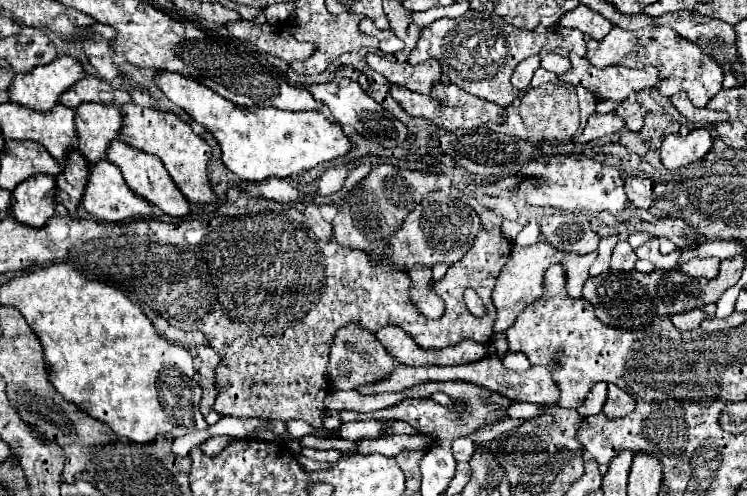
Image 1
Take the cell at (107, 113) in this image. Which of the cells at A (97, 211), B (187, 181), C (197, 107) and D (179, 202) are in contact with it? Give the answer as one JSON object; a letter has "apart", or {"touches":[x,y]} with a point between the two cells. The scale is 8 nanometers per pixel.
{"A":{"touches":[96,162]},"B":{"touches":[121,122]},"C":"apart","D":{"touches":[109,145]}}

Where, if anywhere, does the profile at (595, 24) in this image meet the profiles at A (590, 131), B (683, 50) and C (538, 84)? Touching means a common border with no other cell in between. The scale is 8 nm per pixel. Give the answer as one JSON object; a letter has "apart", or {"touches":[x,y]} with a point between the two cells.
{"A":"apart","B":{"touches":[601,38]},"C":"apart"}

